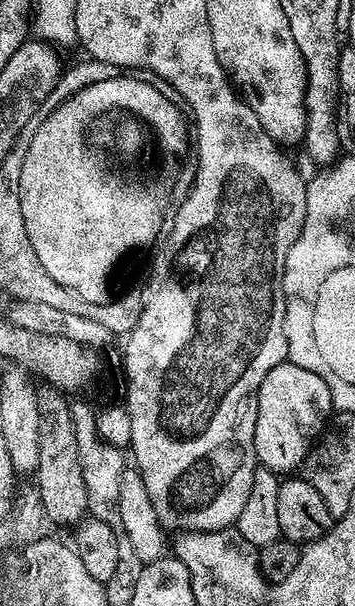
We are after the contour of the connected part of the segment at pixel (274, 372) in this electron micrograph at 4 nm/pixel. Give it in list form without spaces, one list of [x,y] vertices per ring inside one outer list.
[[[285,361],[274,365],[266,373],[266,381],[258,389],[258,421],[254,425],[254,449],[261,468],[269,467],[272,471],[292,473],[303,464],[312,444],[320,438],[333,414],[332,394],[310,369]]]

